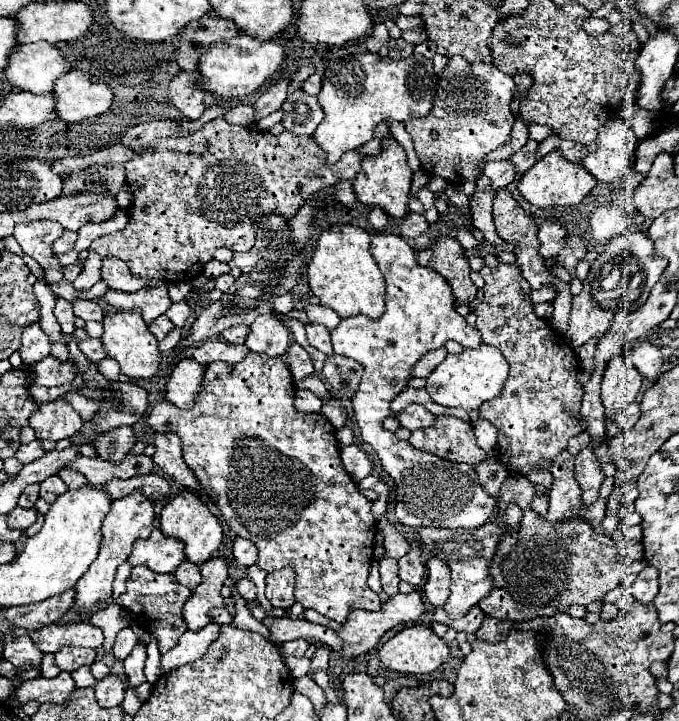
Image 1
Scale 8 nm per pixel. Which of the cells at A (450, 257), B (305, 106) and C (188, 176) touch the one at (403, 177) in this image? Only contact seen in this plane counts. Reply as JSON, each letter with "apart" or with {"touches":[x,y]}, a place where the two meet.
{"A":"apart","B":"apart","C":{"touches":[359,169]}}

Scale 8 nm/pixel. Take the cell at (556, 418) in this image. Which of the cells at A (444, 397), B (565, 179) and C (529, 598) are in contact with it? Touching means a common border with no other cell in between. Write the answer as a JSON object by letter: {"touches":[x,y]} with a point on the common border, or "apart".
{"A":{"touches":[508,371]},"B":"apart","C":{"touches":[518,475]}}

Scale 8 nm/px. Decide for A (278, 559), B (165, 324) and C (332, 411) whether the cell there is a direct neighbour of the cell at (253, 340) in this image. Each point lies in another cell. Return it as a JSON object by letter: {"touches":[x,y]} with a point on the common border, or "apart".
{"A":{"touches":[265,354]},"B":"apart","C":"apart"}

